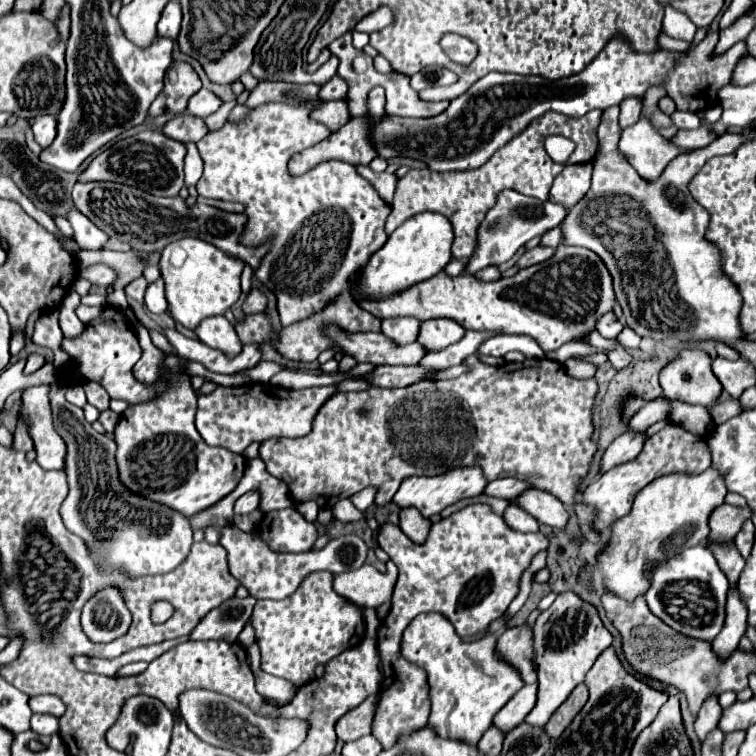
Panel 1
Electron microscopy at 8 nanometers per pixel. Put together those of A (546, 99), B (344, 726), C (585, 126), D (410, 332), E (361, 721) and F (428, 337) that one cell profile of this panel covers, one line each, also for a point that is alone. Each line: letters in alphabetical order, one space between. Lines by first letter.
A
B E
C
D
F

